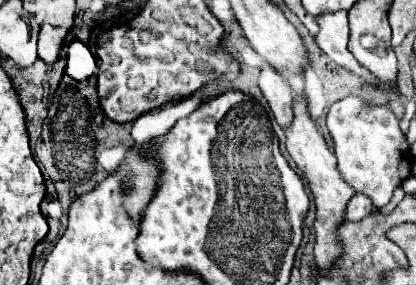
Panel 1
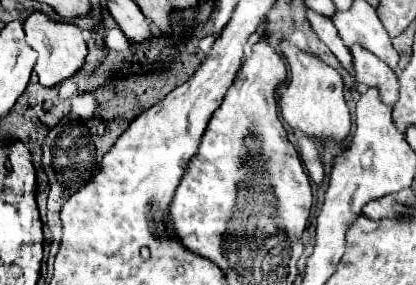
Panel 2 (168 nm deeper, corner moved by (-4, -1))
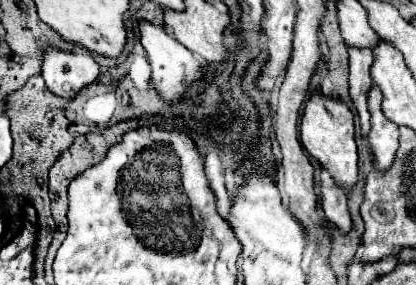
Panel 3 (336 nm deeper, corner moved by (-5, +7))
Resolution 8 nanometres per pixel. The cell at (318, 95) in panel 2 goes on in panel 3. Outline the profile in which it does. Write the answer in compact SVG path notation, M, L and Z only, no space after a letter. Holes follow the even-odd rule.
M310 98L304 106L300 124L300 140L310 156L314 156L334 178L338 188L352 190L358 182L358 146L354 140L354 120L348 106L340 100Z

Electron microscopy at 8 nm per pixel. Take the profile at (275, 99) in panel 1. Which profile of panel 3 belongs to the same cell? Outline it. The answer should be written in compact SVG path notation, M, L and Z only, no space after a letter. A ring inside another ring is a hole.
M326 182L320 186L320 196L322 196L322 208L326 214L326 220L330 220L336 228L340 228L344 234L348 234L354 224L348 212L346 204L346 194L332 182Z

